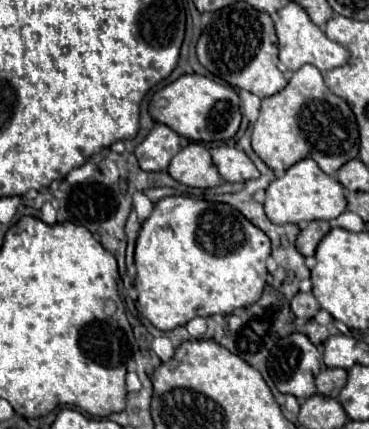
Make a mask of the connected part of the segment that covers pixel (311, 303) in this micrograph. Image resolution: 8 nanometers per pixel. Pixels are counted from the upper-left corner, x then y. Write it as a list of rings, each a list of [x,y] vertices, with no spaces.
[[[298,292],[294,298],[292,298],[292,312],[300,318],[314,318],[314,314],[320,310],[320,304],[318,300],[312,296],[312,294],[304,294],[304,292]]]

